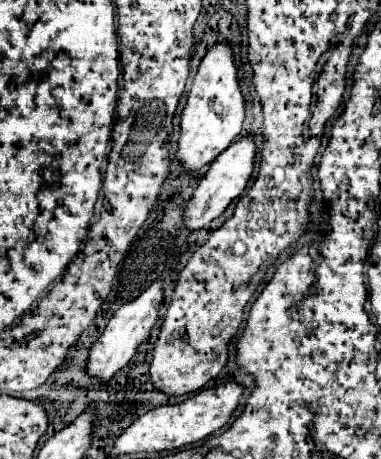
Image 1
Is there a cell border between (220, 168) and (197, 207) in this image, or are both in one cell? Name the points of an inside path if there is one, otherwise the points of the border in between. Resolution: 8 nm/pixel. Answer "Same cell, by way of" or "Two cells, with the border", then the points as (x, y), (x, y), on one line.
Same cell, by way of (206, 186)

